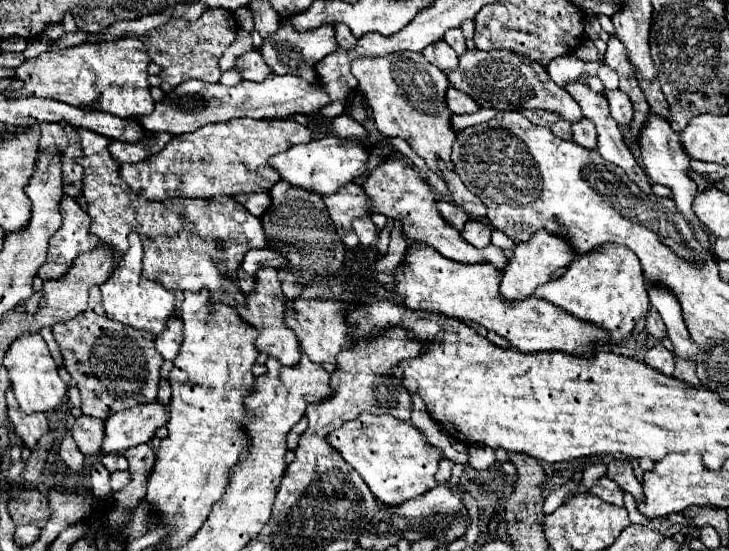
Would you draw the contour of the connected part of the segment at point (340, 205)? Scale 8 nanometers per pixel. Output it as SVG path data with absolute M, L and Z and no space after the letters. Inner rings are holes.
M345 184L343 188L339 188L339 192L333 192L331 196L321 196L321 200L323 204L327 204L327 212L343 240L343 246L347 250L355 248L359 244L359 238L353 232L351 220L369 214L363 188L357 184Z

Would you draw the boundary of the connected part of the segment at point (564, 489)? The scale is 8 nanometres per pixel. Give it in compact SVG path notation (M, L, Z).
M567 482L567 484L561 486L559 490L553 490L553 492L549 494L549 498L545 500L545 504L543 504L543 516L549 516L549 514L563 502L565 494L571 492L571 490L573 490L573 482Z

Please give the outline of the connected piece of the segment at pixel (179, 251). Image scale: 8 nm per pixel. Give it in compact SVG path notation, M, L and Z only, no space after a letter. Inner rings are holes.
M77 130L81 136L81 144L83 144L83 152L85 158L79 160L79 164L83 166L83 196L87 200L87 212L91 216L91 234L99 236L99 240L107 246L111 246L115 252L123 254L127 252L127 236L131 230L135 230L141 236L143 242L143 276L145 278L157 278L167 290L177 294L177 310L175 314L179 314L179 304L183 300L183 290L195 290L195 286L207 286L211 292L211 300L215 302L223 302L227 306L235 306L237 300L243 300L241 290L235 286L235 282L231 280L223 280L215 268L215 264L211 262L213 258L221 258L227 264L227 272L235 272L243 260L243 256L251 250L251 248L267 248L267 236L263 236L263 226L259 224L259 218L251 216L245 212L245 208L233 198L233 196L215 196L211 200L203 200L203 198L175 198L175 200L163 200L163 202L155 202L155 200L147 200L135 192L131 192L131 188L121 180L119 176L119 168L121 164L115 164L113 156L109 156L109 148L107 144L111 144L111 140L107 140L107 136L99 136L95 132L89 130ZM221 242L221 250L217 248L217 244Z

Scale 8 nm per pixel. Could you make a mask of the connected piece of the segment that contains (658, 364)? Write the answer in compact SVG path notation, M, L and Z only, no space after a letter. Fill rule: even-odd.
M655 344L645 352L645 362L663 374L673 374L673 368L675 368L673 354L665 350L661 344Z

